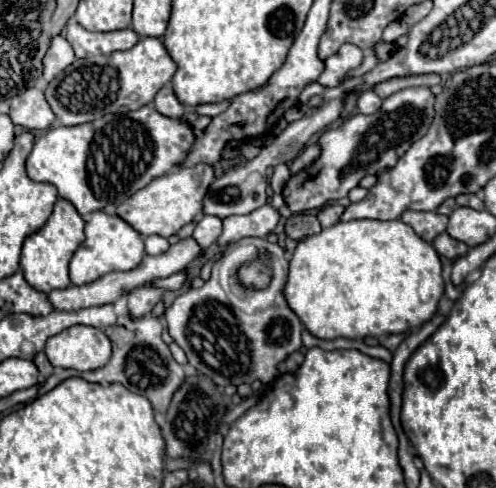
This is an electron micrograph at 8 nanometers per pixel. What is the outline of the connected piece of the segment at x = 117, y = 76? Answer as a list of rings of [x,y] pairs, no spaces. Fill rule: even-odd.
[[[143,37],[135,47],[127,51],[115,51],[111,55],[97,55],[91,59],[75,59],[63,73],[59,73],[47,85],[45,99],[55,117],[61,121],[61,125],[67,127],[101,119],[107,113],[127,113],[139,109],[151,103],[153,97],[153,105],[161,115],[183,117],[183,105],[177,101],[169,83],[175,71],[177,65],[169,57],[161,39]]]

